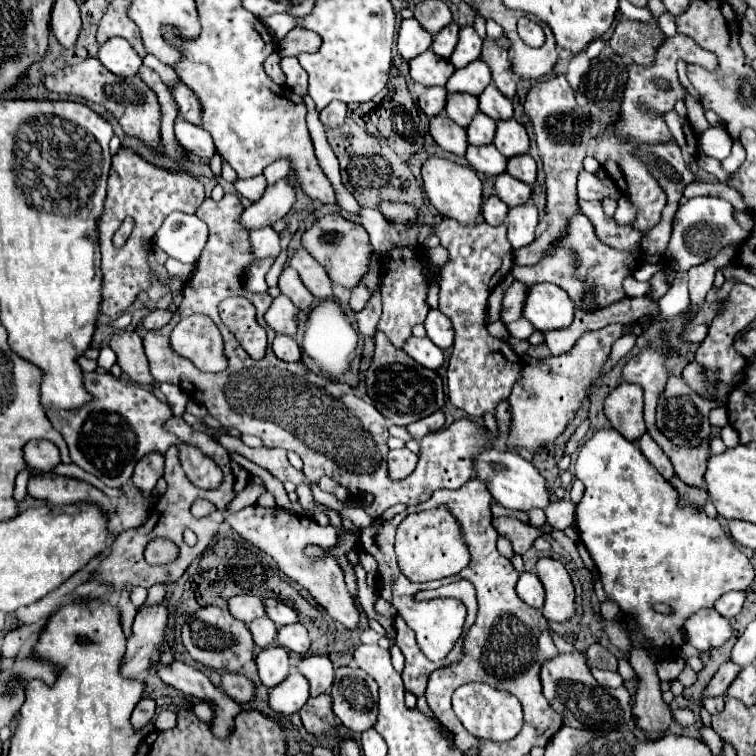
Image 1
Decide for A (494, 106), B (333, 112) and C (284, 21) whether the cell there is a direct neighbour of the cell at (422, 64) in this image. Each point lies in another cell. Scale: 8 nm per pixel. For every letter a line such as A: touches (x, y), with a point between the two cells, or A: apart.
A: apart
B: apart
C: apart

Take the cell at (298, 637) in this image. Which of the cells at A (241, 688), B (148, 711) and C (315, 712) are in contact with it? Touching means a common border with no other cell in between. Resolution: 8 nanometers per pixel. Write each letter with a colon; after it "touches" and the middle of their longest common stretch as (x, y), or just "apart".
A: apart
B: apart
C: apart

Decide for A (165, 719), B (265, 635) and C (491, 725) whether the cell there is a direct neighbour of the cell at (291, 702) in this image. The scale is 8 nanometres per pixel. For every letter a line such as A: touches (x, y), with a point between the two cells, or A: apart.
A: apart
B: apart
C: apart

